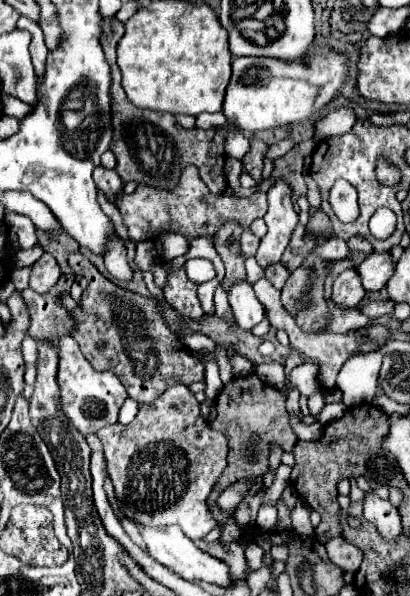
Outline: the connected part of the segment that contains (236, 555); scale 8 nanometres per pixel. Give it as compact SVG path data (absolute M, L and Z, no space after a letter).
M216 540L210 544L208 548L208 554L224 560L230 570L232 570L232 576L236 580L244 580L246 578L246 572L248 572L248 564L246 564L246 556L244 556L244 550L238 542L222 542L222 540Z

